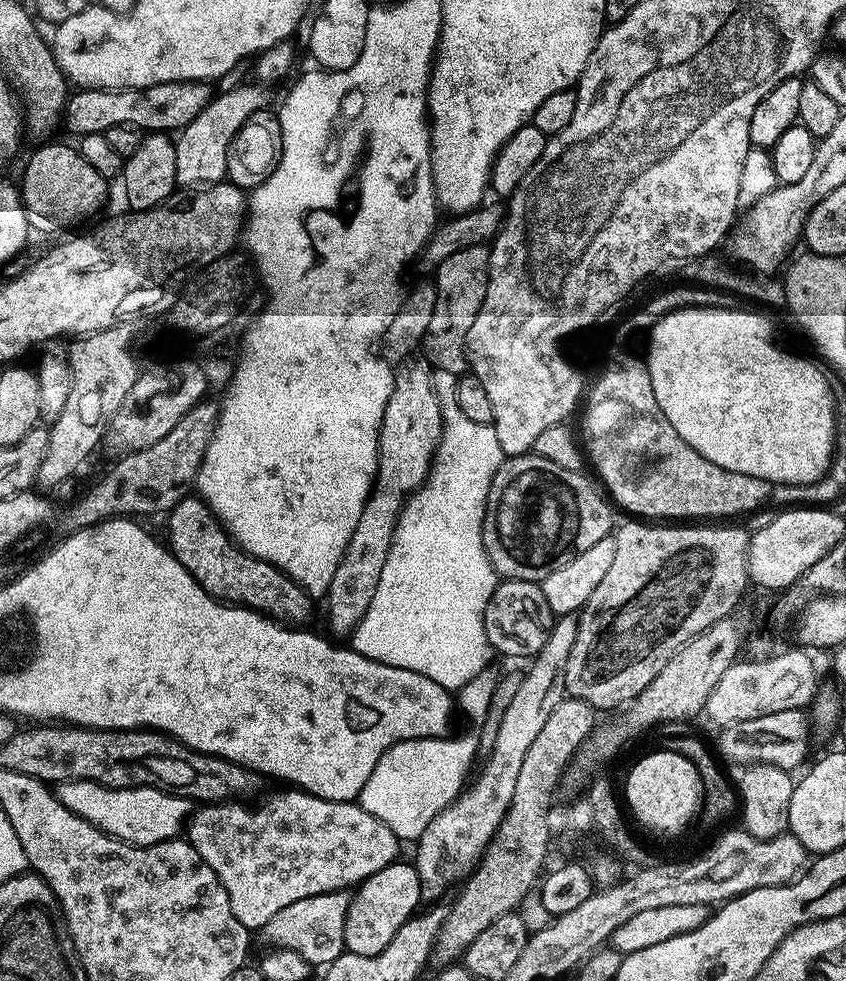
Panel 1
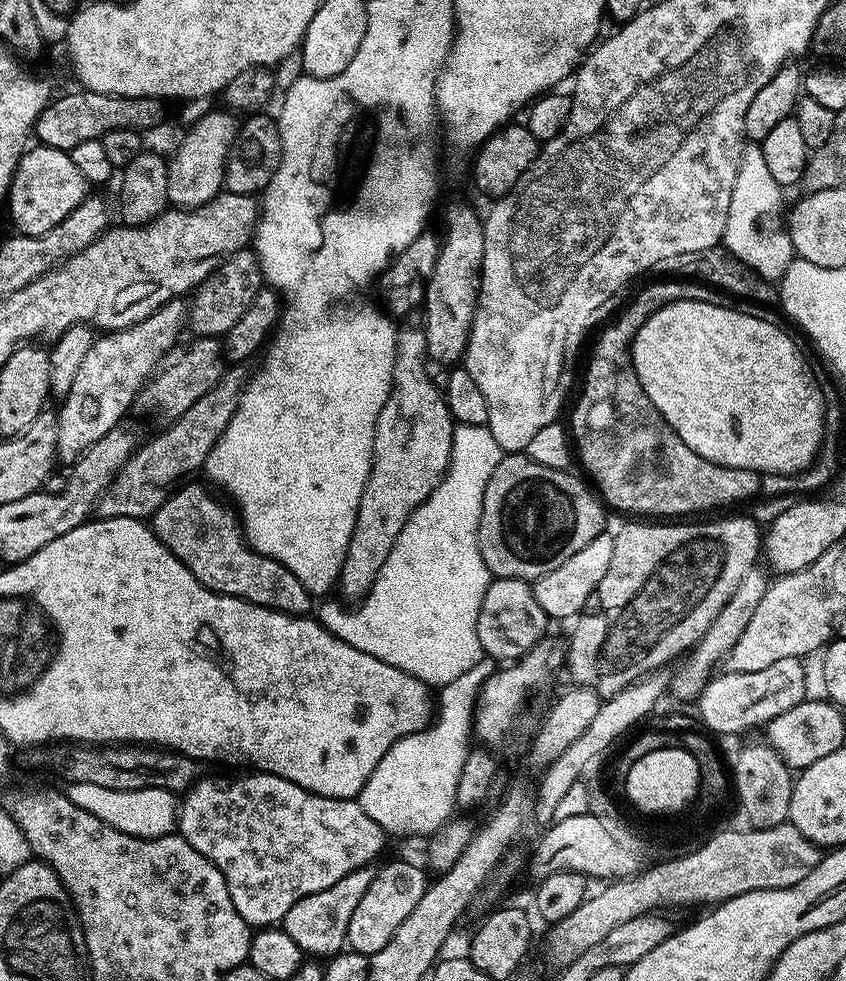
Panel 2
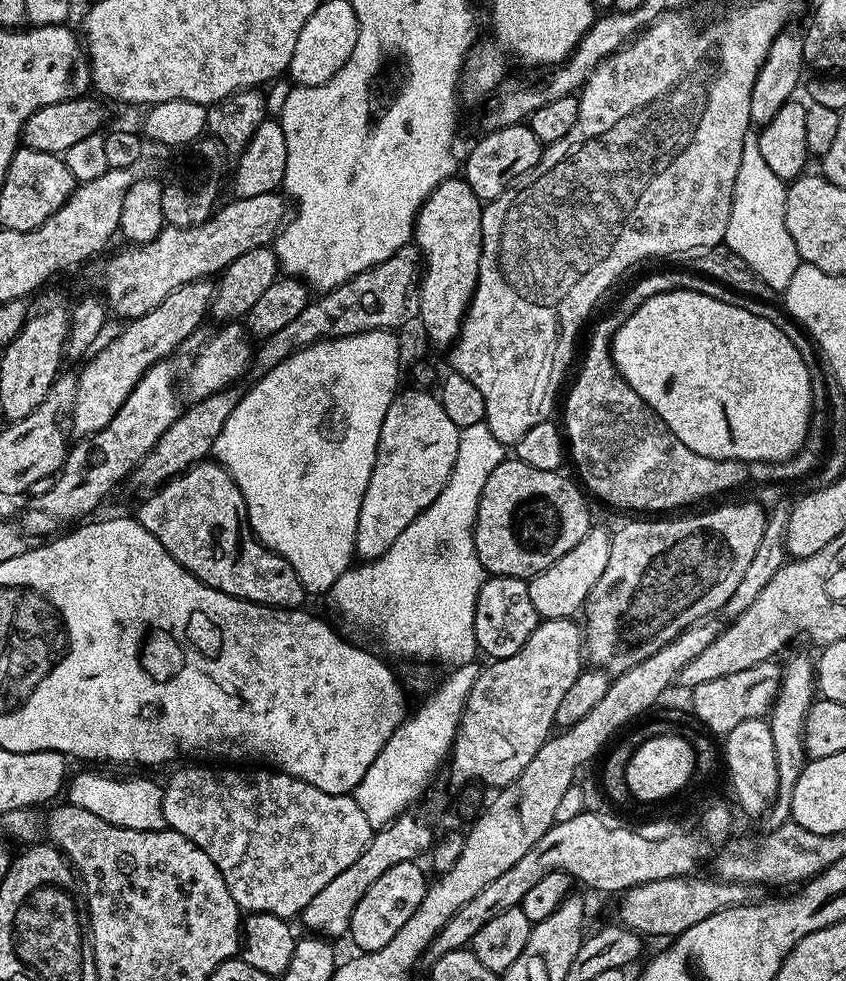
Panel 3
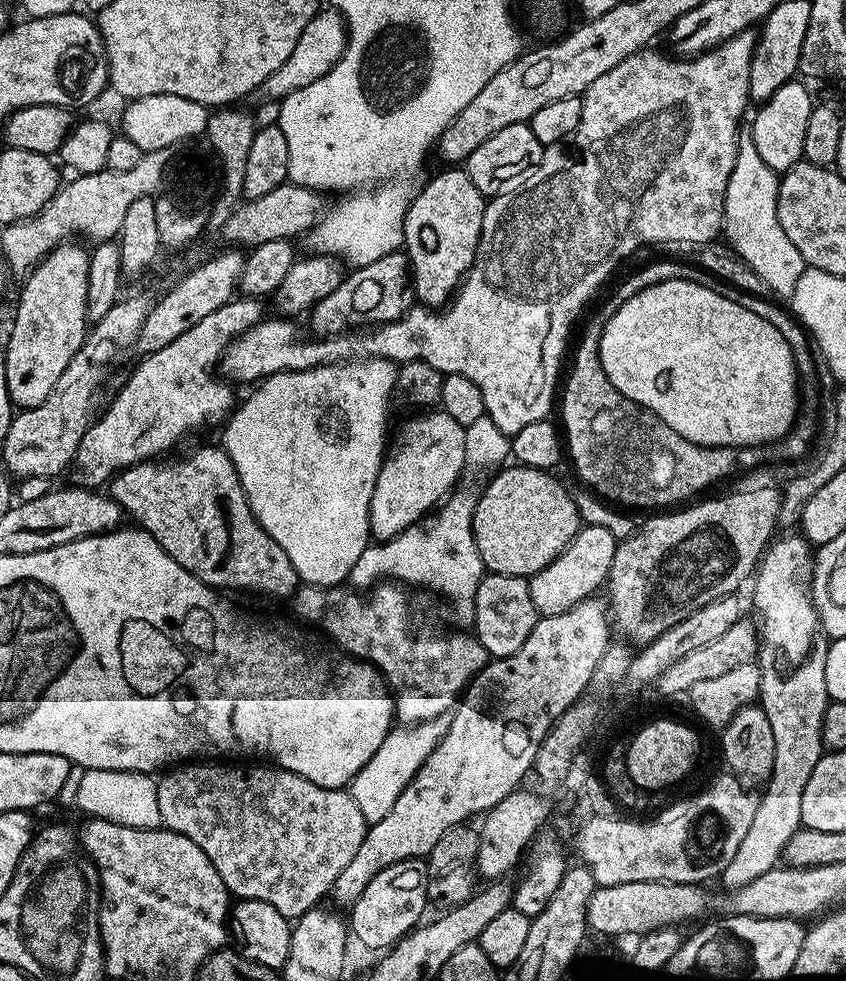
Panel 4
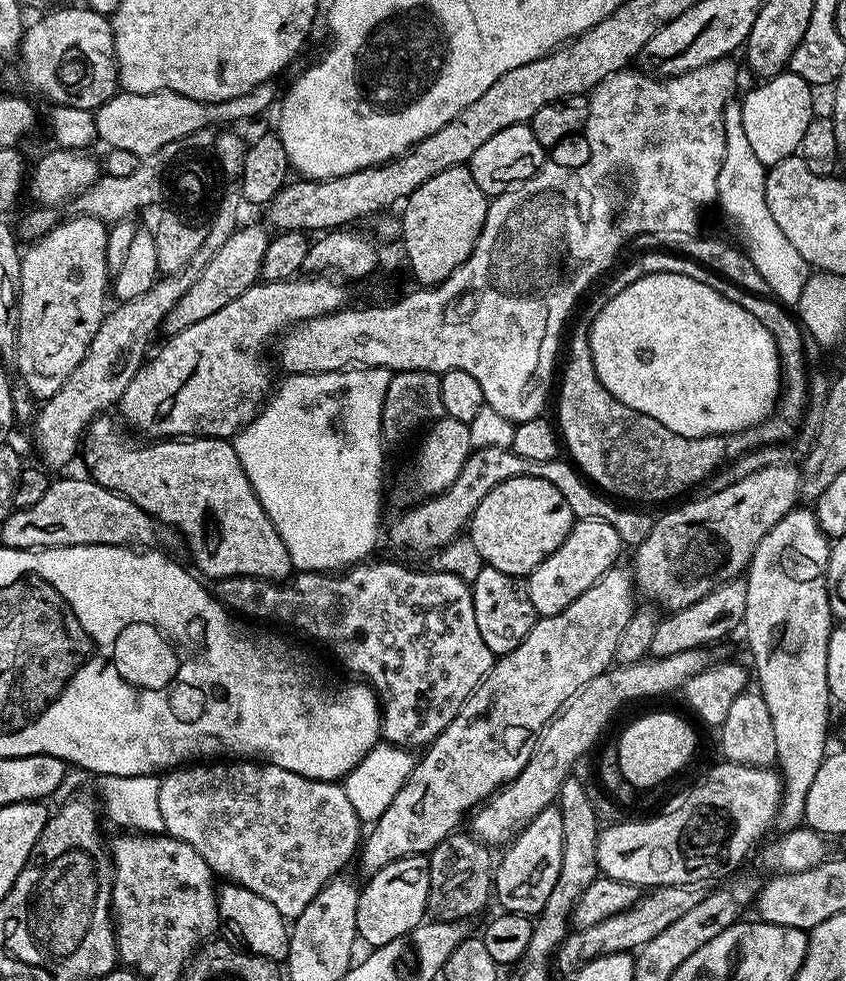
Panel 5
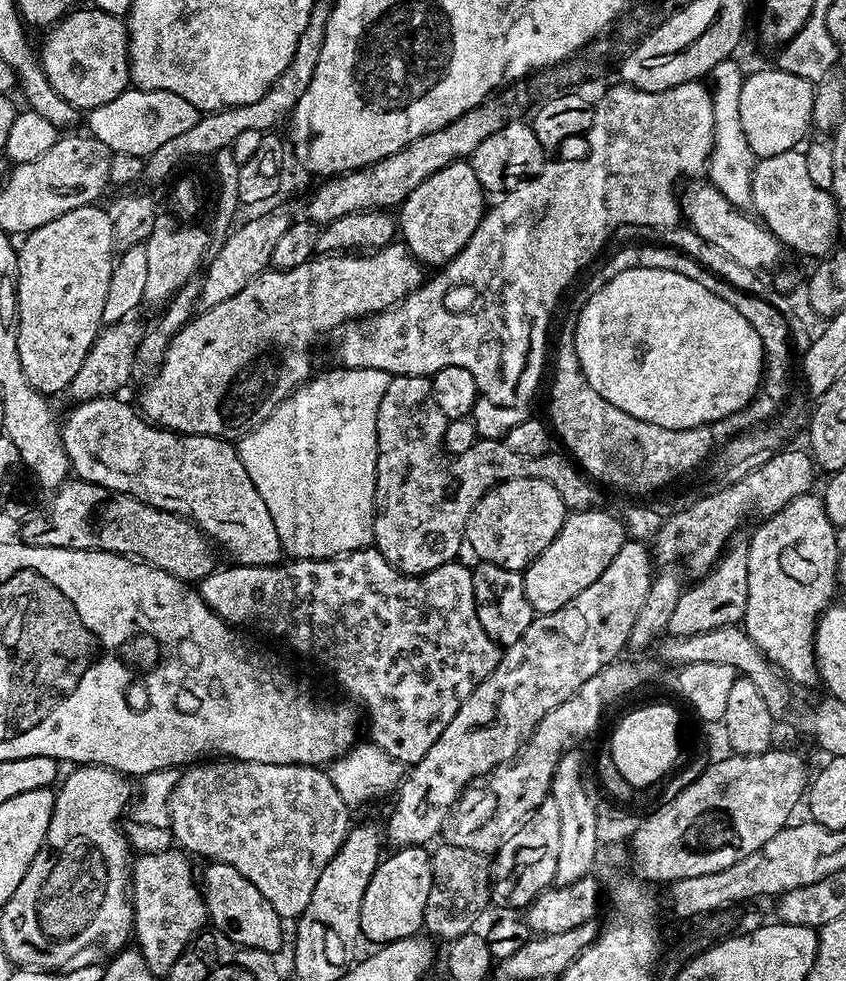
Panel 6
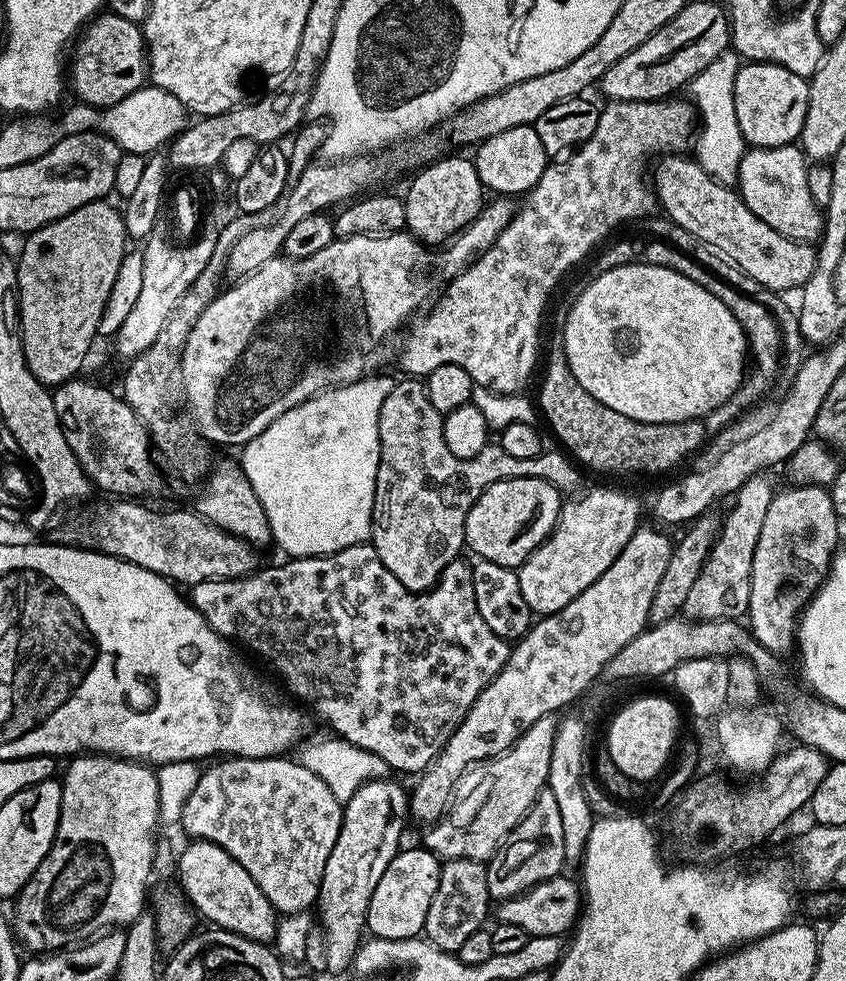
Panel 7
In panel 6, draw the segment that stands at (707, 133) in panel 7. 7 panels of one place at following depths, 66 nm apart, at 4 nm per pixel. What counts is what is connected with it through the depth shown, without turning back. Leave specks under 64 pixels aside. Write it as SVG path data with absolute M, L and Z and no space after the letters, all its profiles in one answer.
M736 58L718 62L710 75L712 101L714 102L714 142L706 169L707 179L736 208L744 210L752 203L752 169L757 157L752 155L750 142L742 131L742 114L738 114L738 98L742 94L745 69L740 69Z

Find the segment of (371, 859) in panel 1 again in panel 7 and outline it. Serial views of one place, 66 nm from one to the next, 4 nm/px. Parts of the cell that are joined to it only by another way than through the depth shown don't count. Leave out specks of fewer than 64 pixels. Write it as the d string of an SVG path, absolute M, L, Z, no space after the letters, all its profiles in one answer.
M238 756L235 758L224 758L219 762L211 763L214 765L202 773L201 776L199 773L195 777L192 793L186 798L186 806L180 815L180 824L182 828L189 832L189 837L197 840L209 840L218 846L222 846L222 850L226 850L226 854L230 854L230 858L234 858L234 862L238 862L242 866L242 870L246 870L246 874L250 874L250 878L254 878L254 882L258 882L258 890L262 890L262 894L266 894L268 901L280 914L308 912L311 909L311 904L313 907L319 901L322 874L326 870L326 858L330 858L330 850L334 850L334 842L338 842L338 834L344 817L342 802L338 798L334 798L334 794L330 794L330 786L326 786L326 782L322 782L322 778L318 778L318 774L306 770L306 766L302 766L295 759L288 759L278 756L267 756L266 758L255 760L254 758Z

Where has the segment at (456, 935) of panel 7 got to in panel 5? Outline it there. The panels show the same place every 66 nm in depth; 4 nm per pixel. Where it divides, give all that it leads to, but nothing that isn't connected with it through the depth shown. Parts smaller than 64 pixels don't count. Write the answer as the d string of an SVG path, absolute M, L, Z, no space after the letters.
M457 830L448 836L438 846L434 846L432 852L427 853L428 873L430 874L430 890L428 891L427 915L432 920L459 920L467 921L467 916L472 916L475 912L480 912L484 908L484 903L490 900L494 892L494 856L490 853L489 845L481 844L475 836L465 834Z

